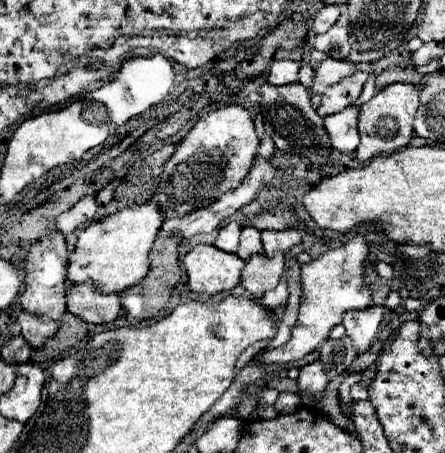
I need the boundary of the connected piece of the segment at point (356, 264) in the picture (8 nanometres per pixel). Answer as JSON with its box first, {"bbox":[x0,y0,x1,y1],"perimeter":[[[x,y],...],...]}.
{"bbox":[258,235,372,363],"perimeter":[[[356,235],[346,245],[338,249],[330,249],[324,255],[312,259],[310,263],[300,265],[300,283],[302,283],[302,295],[300,295],[300,307],[298,307],[298,319],[292,327],[290,341],[260,351],[258,361],[268,363],[290,363],[306,357],[312,353],[322,341],[328,339],[328,331],[342,323],[342,313],[348,309],[364,309],[372,305],[372,293],[364,285],[364,261],[368,255],[368,245],[362,235]]]}

